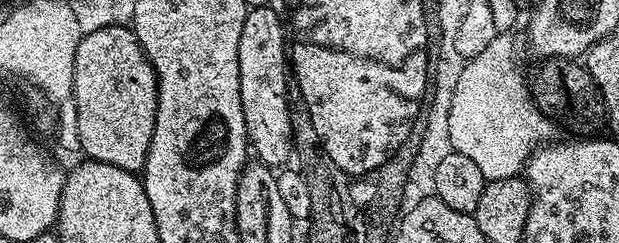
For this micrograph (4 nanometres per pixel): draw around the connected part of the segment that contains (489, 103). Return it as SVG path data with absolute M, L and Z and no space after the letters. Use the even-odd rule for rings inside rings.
M512 32L497 34L478 56L467 59L451 96L447 123L452 150L473 160L488 182L517 177L533 151L560 134L556 122L546 117L531 98L520 72L520 44L515 36Z

